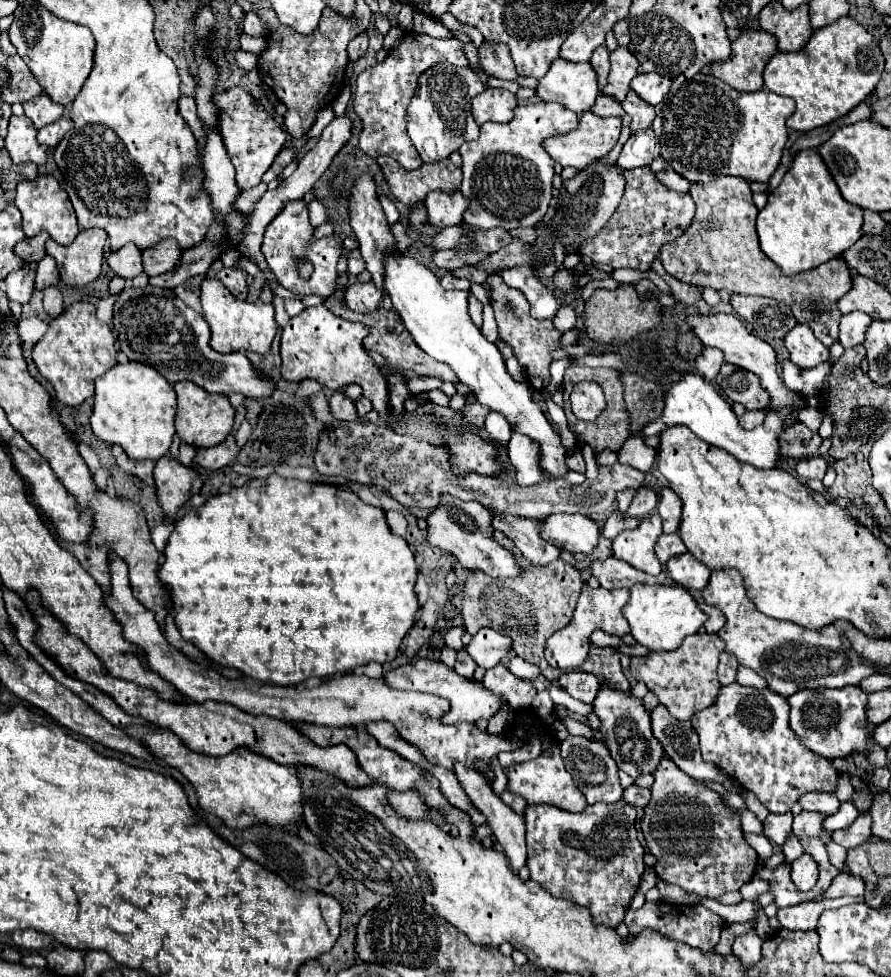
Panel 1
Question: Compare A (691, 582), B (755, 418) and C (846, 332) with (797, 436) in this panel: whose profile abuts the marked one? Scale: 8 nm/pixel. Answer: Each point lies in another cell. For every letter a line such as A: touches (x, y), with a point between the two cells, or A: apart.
A: apart
B: apart
C: apart

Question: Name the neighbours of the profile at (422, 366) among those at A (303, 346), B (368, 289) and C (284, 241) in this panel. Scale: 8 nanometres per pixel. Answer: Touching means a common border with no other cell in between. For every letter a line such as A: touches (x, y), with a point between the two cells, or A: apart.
A: touches (350, 321)
B: touches (352, 310)
C: touches (334, 288)

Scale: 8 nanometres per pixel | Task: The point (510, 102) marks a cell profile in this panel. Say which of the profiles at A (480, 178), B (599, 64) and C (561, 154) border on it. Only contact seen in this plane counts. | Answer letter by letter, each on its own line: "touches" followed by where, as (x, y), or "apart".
A: touches (501, 122)
B: apart
C: apart

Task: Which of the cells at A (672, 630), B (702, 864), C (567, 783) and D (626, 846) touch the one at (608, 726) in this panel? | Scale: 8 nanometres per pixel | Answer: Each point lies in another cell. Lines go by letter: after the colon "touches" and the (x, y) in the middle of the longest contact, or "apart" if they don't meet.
A: apart
B: touches (657, 763)
C: apart
D: apart

